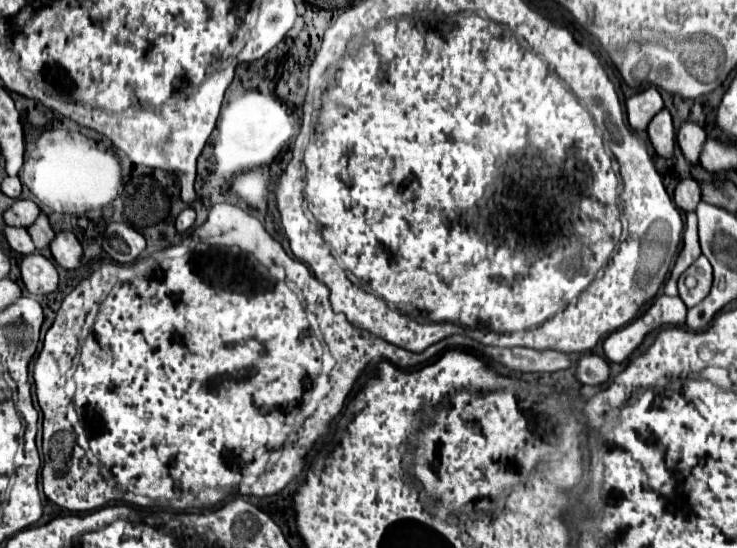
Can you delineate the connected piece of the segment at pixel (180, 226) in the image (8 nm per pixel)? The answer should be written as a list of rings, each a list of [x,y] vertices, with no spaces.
[[[187,206],[187,208],[177,216],[175,228],[177,228],[177,232],[187,232],[193,224],[195,224],[195,210],[193,210],[191,206]]]

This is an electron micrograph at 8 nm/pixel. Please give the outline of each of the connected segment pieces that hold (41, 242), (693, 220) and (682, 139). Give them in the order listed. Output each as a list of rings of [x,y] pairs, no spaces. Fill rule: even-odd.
[[[41,214],[35,220],[35,224],[29,228],[29,234],[31,234],[31,238],[33,238],[33,242],[35,242],[35,246],[37,246],[39,252],[45,250],[45,248],[49,248],[49,244],[55,238],[55,232],[53,232],[53,228],[51,228],[51,224],[49,224],[49,220],[47,220],[45,214]]]
[[[687,214],[685,218],[685,232],[683,232],[683,248],[677,256],[677,262],[671,270],[669,280],[665,282],[665,294],[667,296],[677,296],[677,280],[679,276],[701,256],[699,248],[699,236],[697,236],[697,216]]]
[[[685,122],[677,132],[677,144],[691,166],[699,164],[699,156],[705,144],[705,130],[693,122]]]

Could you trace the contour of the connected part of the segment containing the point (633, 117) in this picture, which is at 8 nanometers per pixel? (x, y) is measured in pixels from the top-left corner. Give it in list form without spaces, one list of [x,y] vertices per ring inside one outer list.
[[[643,88],[627,100],[627,118],[629,126],[635,132],[645,132],[649,122],[657,112],[663,110],[663,100],[657,88]]]

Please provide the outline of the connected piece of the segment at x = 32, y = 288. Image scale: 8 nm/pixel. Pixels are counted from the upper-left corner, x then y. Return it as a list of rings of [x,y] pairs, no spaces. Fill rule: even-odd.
[[[39,252],[21,258],[21,278],[29,294],[35,294],[35,296],[45,296],[55,292],[59,284],[55,264]]]

